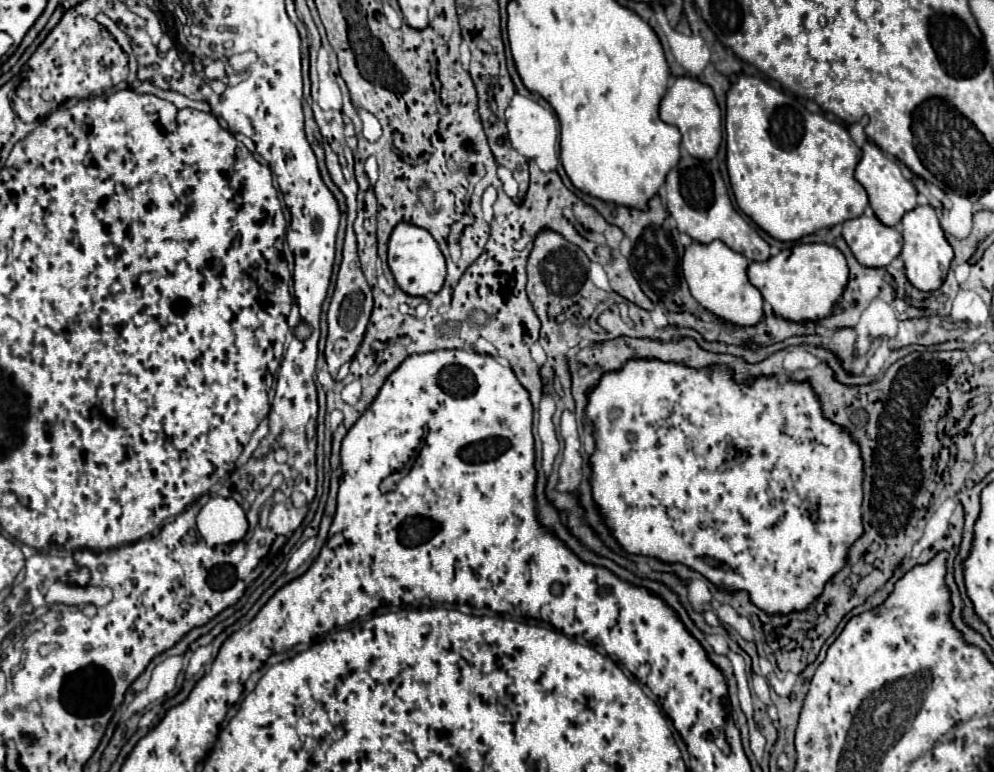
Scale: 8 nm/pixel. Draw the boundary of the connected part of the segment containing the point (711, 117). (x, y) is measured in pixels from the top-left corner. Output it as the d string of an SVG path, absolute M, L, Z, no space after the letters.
M694 76L676 78L674 84L666 90L666 94L660 100L660 118L666 124L678 126L682 134L682 146L688 150L688 154L698 156L700 160L710 160L716 156L716 150L722 140L722 132L720 132L722 116L714 92L708 84L702 84Z

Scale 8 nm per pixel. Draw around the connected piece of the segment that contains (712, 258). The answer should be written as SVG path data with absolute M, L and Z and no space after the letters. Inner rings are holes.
M714 240L710 244L692 242L682 256L682 272L690 286L692 296L716 316L730 320L732 324L756 324L762 318L762 294L750 284L746 276L748 258L728 248L724 242Z

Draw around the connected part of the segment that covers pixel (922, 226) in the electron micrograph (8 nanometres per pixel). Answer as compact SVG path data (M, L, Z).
M916 206L914 210L906 212L902 218L902 236L904 236L904 248L902 248L902 260L906 266L908 280L924 292L938 290L948 274L950 262L952 262L952 246L946 240L946 234L940 226L940 220L936 216L936 210L932 206Z

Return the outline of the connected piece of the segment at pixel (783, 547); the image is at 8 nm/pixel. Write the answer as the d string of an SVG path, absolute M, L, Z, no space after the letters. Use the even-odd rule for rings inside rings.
M632 358L632 360L628 360L620 370L604 372L602 378L600 378L600 382L586 394L586 400L588 400L588 402L586 402L586 408L584 408L584 418L594 424L594 438L596 438L596 448L594 448L594 452L590 454L590 460L588 460L588 462L590 462L590 470L592 470L592 474L590 474L592 498L594 498L594 504L598 506L598 512L600 512L600 516L602 516L602 522L608 526L608 530L612 532L612 536L616 538L616 542L618 542L628 554L650 556L650 558L656 558L656 560L668 562L668 564L674 564L674 562L684 564L684 566L688 566L690 570L700 572L702 576L706 576L706 580L722 588L722 590L726 590L726 592L740 592L740 590L748 592L751 602L760 608L760 610L764 610L768 616L774 616L774 614L784 614L784 616L786 616L786 614L790 614L790 612L804 612L804 610L808 610L808 608L818 600L818 596L824 592L826 582L828 582L830 578L834 578L834 576L846 566L846 562L848 562L848 552L850 552L852 544L854 544L858 538L862 538L862 534L864 534L864 526L862 526L864 460L862 460L862 454L860 454L860 446L858 446L858 442L852 438L852 434L850 434L844 426L840 426L840 424L836 424L836 422L832 422L830 418L824 416L824 412L822 412L822 402L820 402L818 394L814 392L812 384L810 384L808 380L804 380L804 382L786 380L786 382L778 384L778 376L776 376L776 374L772 374L772 376L760 374L760 376L756 376L756 378L750 378L750 380L738 384L738 382L734 382L734 370L728 368L728 366L720 366L720 364L712 364L712 366L706 366L706 368L698 368L698 370L696 370L696 368L686 368L684 364L678 364L678 362L662 362L662 360L658 360L658 358ZM736 444L738 444L738 448L760 448L760 454L744 454L744 450L738 450L738 448L734 450ZM708 560L720 560L720 562L712 564L711 566Z

